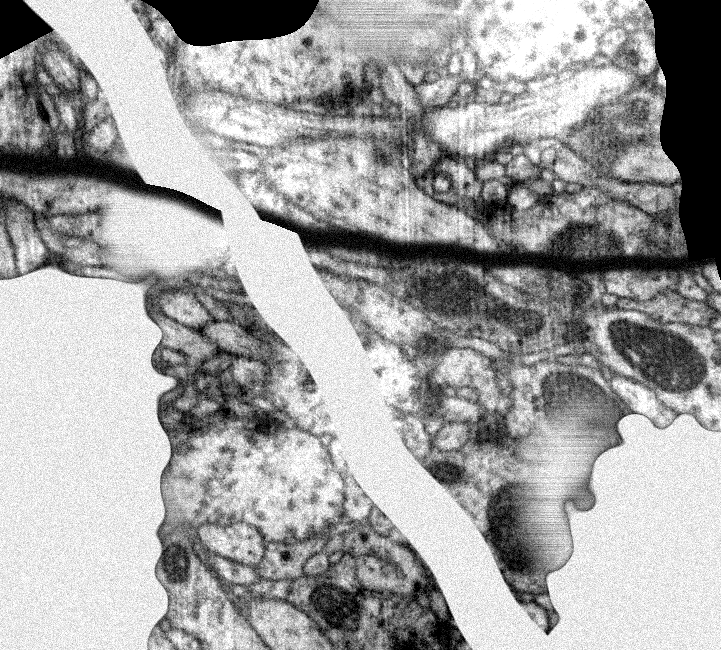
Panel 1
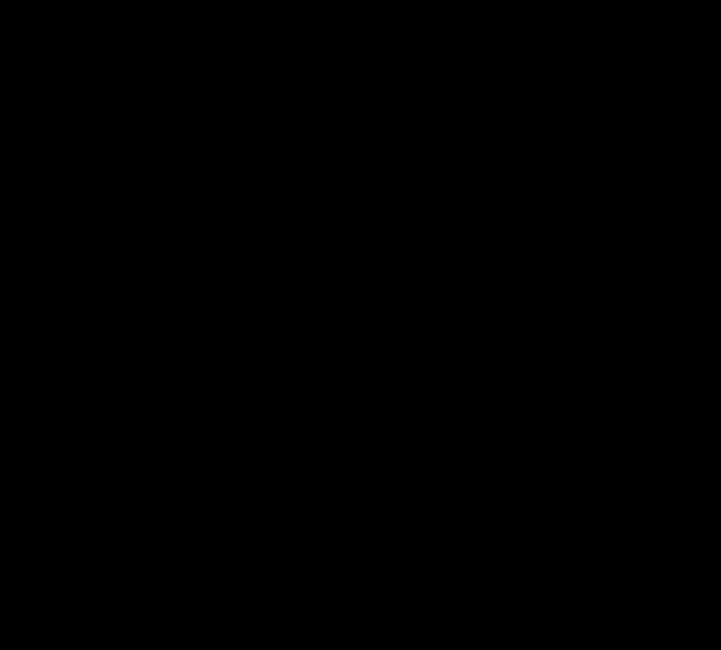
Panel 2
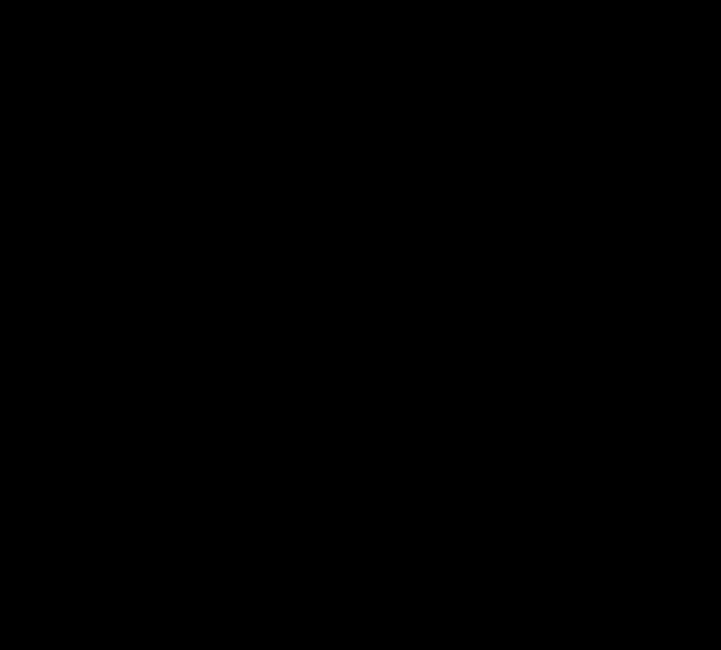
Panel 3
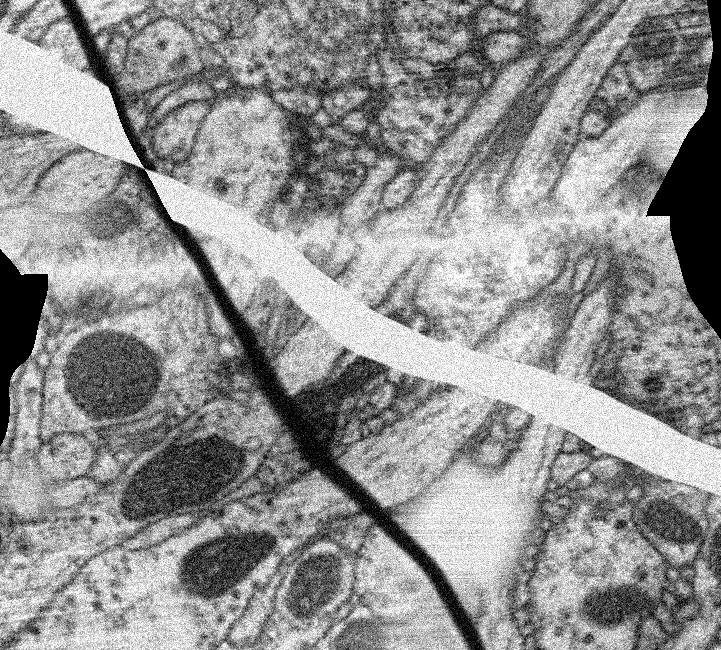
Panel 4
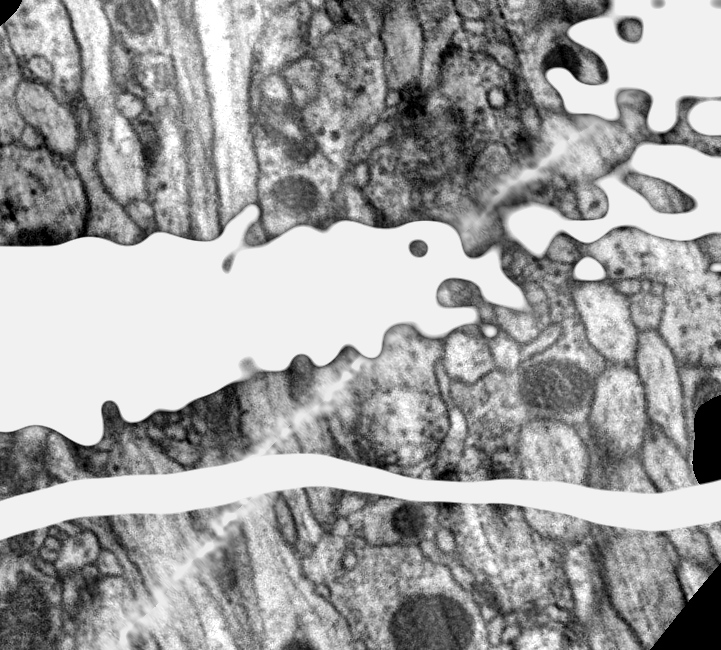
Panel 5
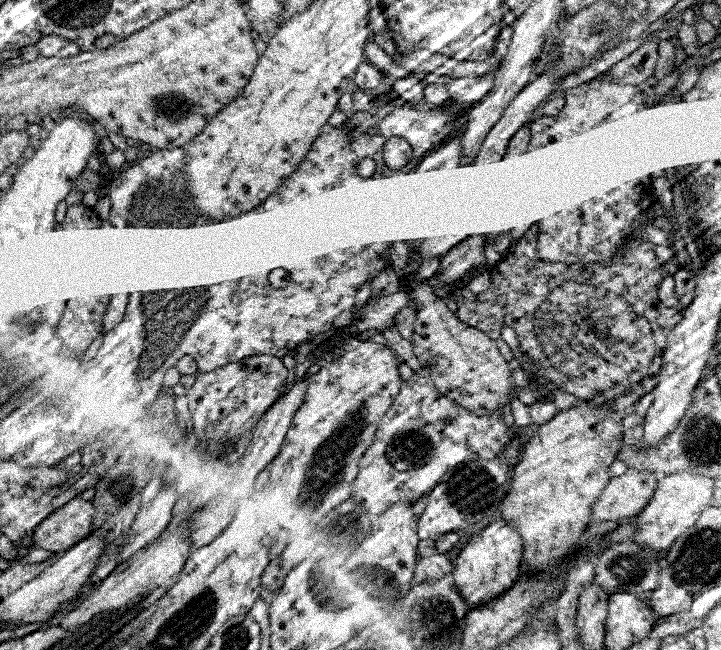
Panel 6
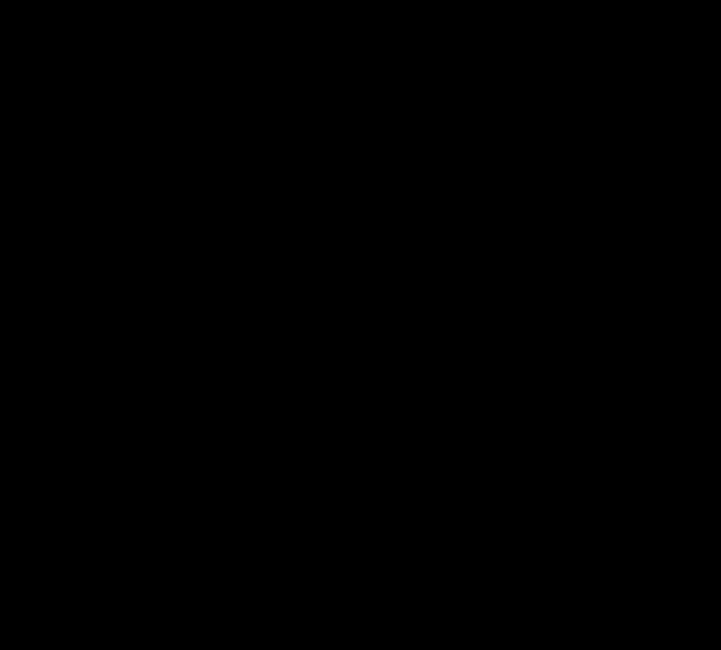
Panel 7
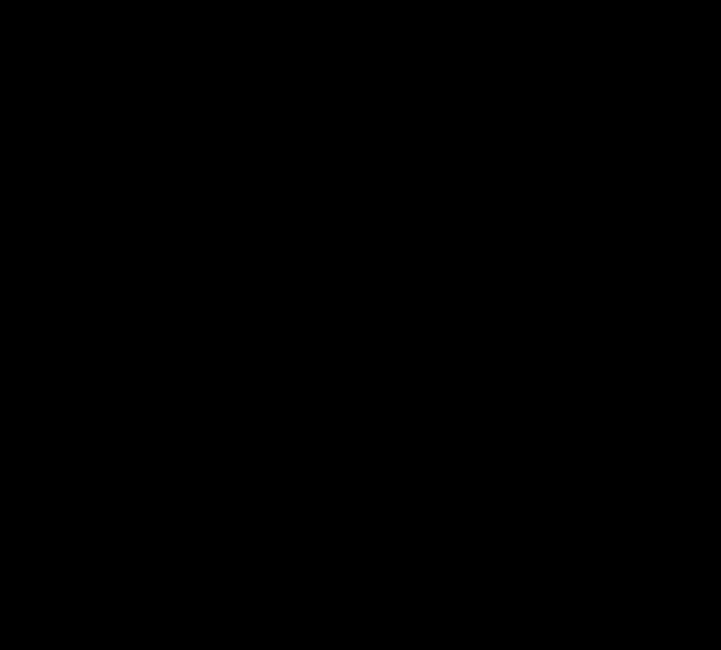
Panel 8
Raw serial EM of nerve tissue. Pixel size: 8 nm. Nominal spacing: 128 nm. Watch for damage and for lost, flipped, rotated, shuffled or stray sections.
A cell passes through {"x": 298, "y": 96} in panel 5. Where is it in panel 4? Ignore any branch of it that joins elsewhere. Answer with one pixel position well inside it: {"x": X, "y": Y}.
{"x": 489, "y": 20}

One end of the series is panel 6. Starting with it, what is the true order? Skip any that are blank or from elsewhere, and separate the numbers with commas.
6, 1, 4, 5

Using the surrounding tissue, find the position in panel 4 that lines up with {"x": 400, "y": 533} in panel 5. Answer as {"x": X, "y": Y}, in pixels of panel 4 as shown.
{"x": 194, "y": 299}

